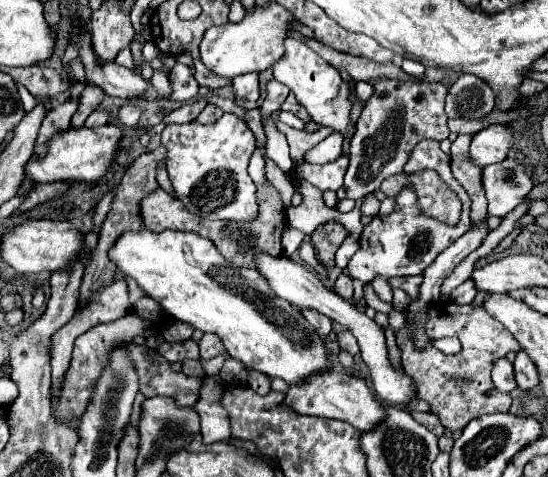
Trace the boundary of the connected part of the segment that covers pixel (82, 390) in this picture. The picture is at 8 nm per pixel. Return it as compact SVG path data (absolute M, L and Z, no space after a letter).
M126 314L124 318L118 318L114 322L98 324L94 328L90 328L86 334L76 338L70 370L68 370L66 380L62 384L64 390L62 390L62 398L60 398L60 414L64 414L64 418L72 418L72 416L76 418L86 412L86 406L88 406L90 396L94 392L94 384L104 374L108 360L110 360L110 354L140 334L144 334L144 322L140 318L136 318L134 314Z

